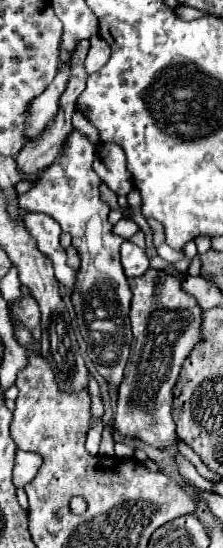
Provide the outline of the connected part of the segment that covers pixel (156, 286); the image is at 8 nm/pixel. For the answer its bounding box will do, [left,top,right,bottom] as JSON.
[113,268,203,456]

